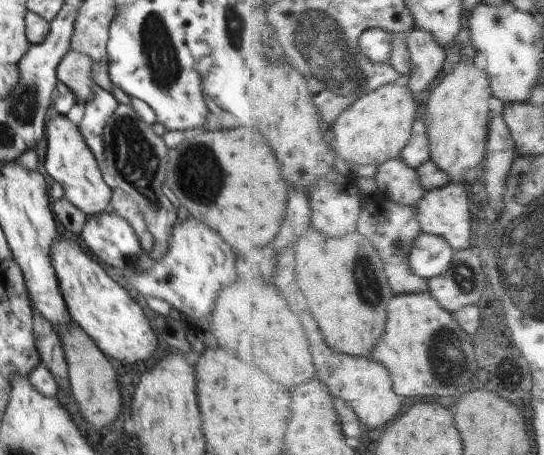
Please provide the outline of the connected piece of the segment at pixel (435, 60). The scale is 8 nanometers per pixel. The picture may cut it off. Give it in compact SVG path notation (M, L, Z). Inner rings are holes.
M419 26L408 32L407 39L414 60L412 78L408 84L416 95L424 92L426 88L430 88L430 84L440 76L440 72L446 70L444 62L446 62L448 54L440 44L440 40Z

